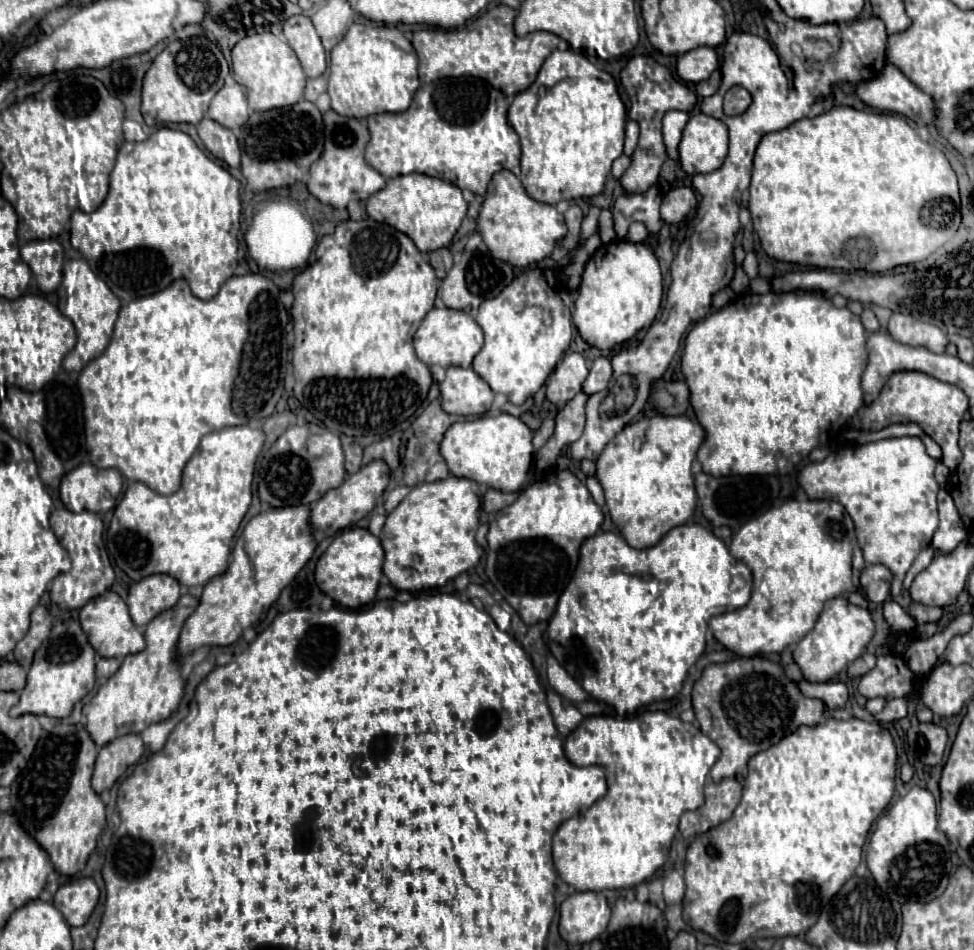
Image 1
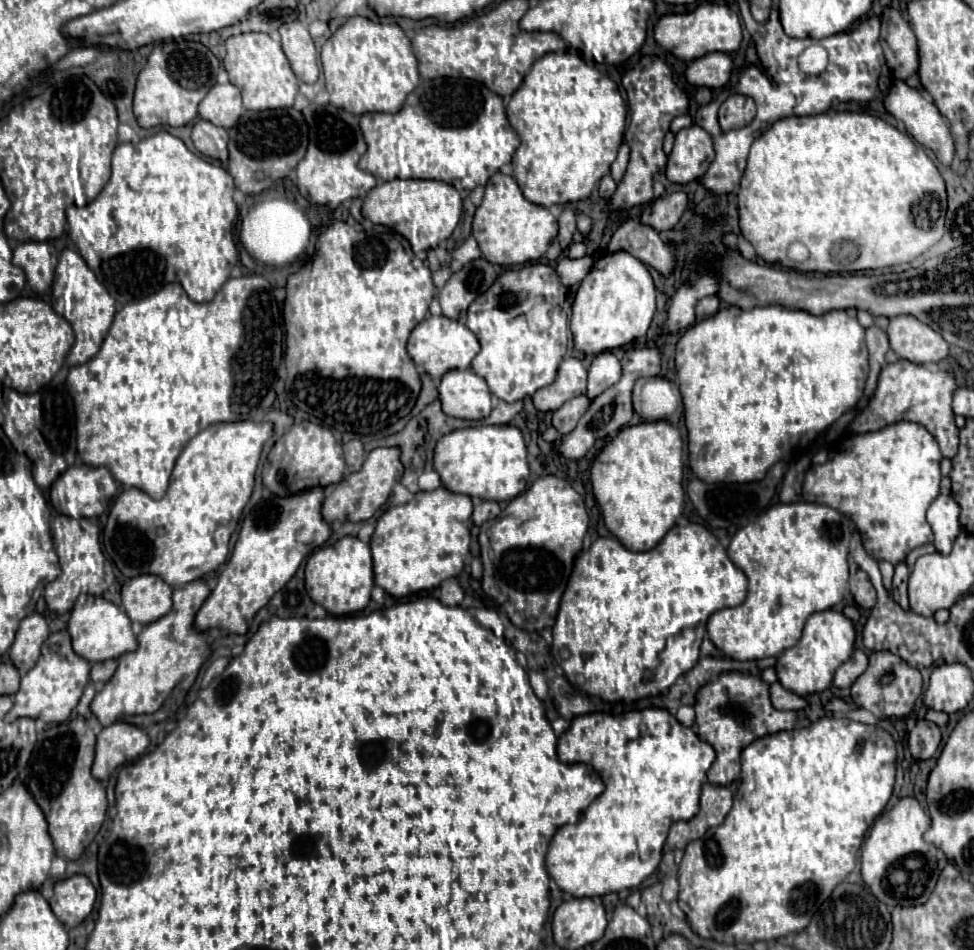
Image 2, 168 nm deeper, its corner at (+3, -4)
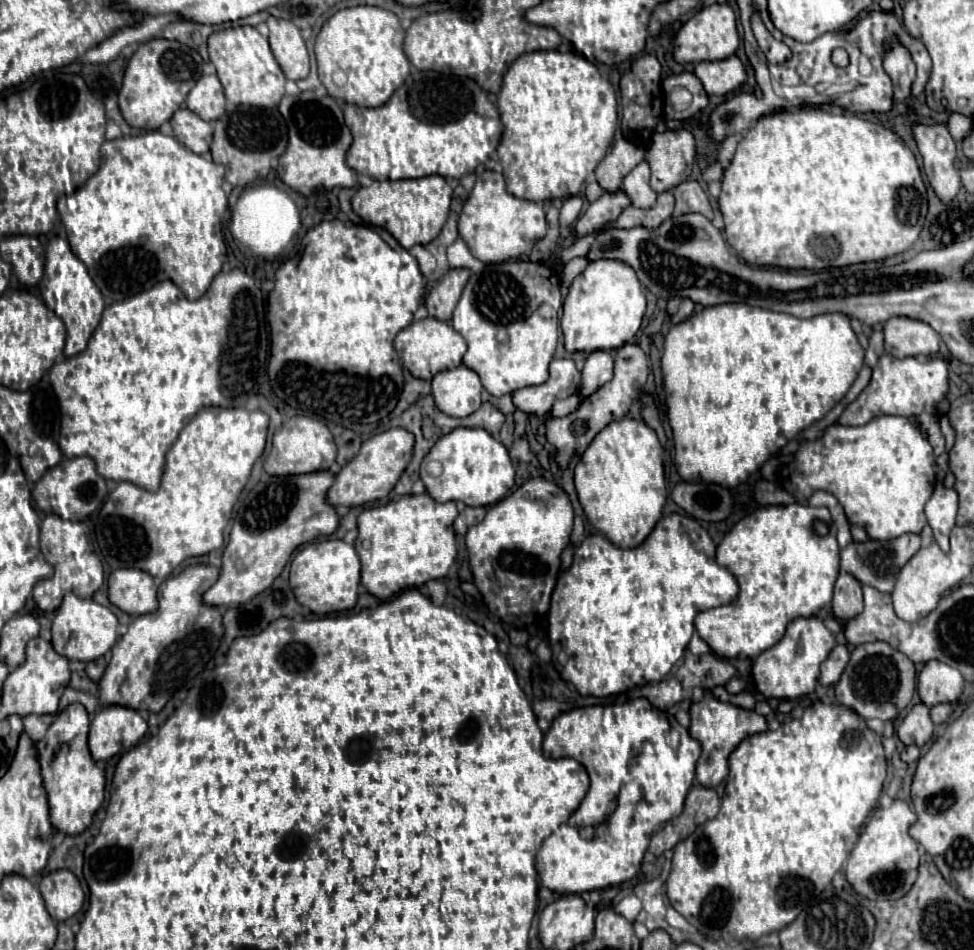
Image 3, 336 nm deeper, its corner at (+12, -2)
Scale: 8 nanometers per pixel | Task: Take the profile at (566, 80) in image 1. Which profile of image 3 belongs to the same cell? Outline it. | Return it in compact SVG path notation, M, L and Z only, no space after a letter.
M539 50L521 54L503 78L497 108L507 130L497 148L499 164L503 166L503 174L507 174L507 190L517 198L533 202L579 194L585 178L605 158L617 126L617 98L613 86L599 74L594 63L573 51Z

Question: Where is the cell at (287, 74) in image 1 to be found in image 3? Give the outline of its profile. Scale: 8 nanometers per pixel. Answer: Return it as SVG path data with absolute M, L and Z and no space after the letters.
M241 26L241 28L229 28L223 32L215 32L209 36L209 58L217 68L217 76L225 88L225 96L233 104L243 104L243 106L267 106L273 108L281 102L285 94L285 74L277 60L273 58L273 52L269 48L269 42L265 36L261 36L253 26Z

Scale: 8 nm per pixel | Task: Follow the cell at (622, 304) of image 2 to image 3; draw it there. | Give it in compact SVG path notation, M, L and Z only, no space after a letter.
M609 258L589 262L585 272L569 286L569 294L563 302L561 328L565 350L591 354L595 350L621 348L635 338L645 314L645 304L645 288L631 266Z

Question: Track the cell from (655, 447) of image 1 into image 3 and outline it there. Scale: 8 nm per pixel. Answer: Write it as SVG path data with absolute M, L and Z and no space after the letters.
M623 418L601 430L575 466L575 488L587 520L619 548L643 544L667 500L663 446L643 420Z

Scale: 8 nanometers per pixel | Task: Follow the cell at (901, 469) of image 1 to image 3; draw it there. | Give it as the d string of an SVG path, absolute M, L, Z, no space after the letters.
M877 416L865 426L839 426L833 424L825 430L821 440L807 442L803 440L795 458L795 468L791 472L791 494L797 502L807 502L813 492L825 490L831 492L841 506L845 508L845 514L851 524L861 526L867 530L871 540L893 540L901 534L919 534L927 518L923 514L925 502L931 498L935 488L935 456L933 448L923 438L919 428L915 428L909 418L903 416Z

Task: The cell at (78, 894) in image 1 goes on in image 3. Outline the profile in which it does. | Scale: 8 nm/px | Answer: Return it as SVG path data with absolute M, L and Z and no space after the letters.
M57 870L43 876L39 890L51 918L59 922L75 916L85 902L81 884L69 870Z

